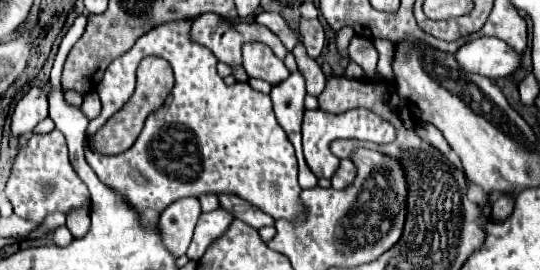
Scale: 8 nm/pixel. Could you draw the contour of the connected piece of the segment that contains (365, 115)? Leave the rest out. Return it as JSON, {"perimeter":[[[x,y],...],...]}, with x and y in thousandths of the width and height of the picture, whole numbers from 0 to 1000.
{"perimeter":[[[583,404],[583,411],[565,411],[565,433],[559,448],[559,544],[565,596],[572,611],[572,626],[594,663],[613,663],[613,648],[620,641],[620,626],[628,619],[628,589],[613,567],[613,530],[620,515],[669,515],[669,522],[687,522],[698,537],[709,530],[724,530],[731,515],[731,470],[724,456],[717,456],[709,433],[694,426],[683,404],[650,404],[628,426]]]}

